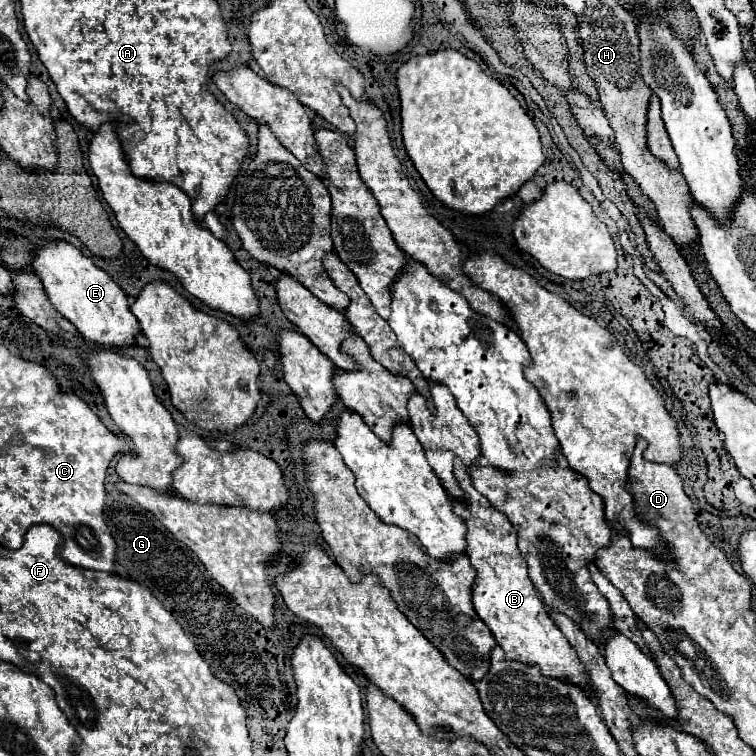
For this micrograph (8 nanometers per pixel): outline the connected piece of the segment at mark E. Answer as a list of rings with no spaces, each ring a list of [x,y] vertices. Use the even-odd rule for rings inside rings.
[[[48,242],[44,248],[38,250],[32,266],[34,272],[40,276],[54,308],[76,326],[84,340],[104,348],[124,348],[136,344],[136,338],[140,336],[140,324],[130,312],[128,296],[78,248],[66,242]]]

